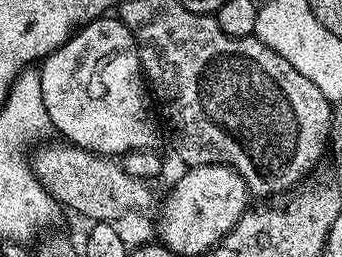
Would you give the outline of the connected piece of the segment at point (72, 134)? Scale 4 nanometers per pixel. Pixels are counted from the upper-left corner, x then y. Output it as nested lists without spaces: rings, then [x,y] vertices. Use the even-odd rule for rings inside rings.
[[[104,17],[94,19],[91,23],[86,23],[84,27],[78,28],[70,39],[65,41],[53,54],[47,56],[41,63],[41,97],[45,97],[45,109],[49,109],[49,121],[56,132],[60,131],[62,138],[68,144],[76,147],[84,147],[86,151],[94,151],[96,155],[104,157],[121,157],[127,151],[142,151],[156,146],[155,138],[159,131],[155,128],[155,123],[151,120],[151,111],[147,108],[147,95],[149,99],[149,87],[145,82],[145,72],[143,63],[139,59],[139,47],[135,44],[133,33],[117,17]]]

